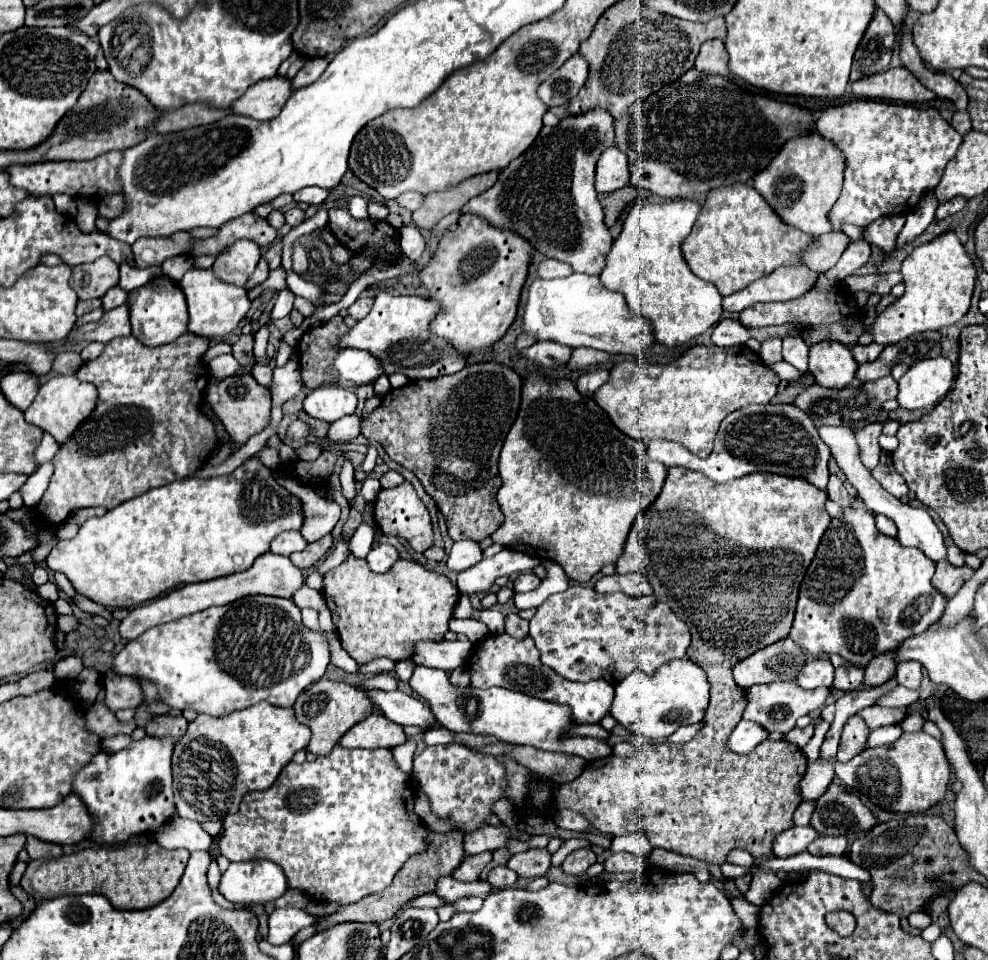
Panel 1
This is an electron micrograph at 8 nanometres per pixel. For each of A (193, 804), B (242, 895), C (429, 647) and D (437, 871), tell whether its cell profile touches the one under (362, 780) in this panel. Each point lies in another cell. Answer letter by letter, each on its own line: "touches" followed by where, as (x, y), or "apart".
A: touches (256, 790)
B: touches (269, 861)
C: apart
D: touches (393, 876)

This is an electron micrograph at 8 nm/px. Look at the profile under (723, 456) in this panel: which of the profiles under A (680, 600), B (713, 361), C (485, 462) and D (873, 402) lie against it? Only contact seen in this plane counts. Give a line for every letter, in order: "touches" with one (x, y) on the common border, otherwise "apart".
A: touches (746, 475)
B: touches (715, 434)
C: apart
D: touches (806, 414)

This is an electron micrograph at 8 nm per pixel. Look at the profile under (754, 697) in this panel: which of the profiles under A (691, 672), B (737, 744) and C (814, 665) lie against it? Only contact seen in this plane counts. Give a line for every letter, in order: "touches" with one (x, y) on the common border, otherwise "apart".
A: apart
B: touches (757, 723)
C: touches (810, 688)

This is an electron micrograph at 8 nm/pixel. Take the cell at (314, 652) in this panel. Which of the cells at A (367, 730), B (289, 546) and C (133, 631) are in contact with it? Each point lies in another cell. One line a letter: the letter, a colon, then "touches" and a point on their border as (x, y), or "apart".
A: apart
B: apart
C: touches (210, 607)

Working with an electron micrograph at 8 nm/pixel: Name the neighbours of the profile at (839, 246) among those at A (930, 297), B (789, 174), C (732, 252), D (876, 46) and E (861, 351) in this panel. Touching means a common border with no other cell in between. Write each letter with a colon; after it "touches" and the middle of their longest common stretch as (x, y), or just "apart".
A: apart
B: touches (824, 233)
C: touches (805, 250)
D: apart
E: apart

